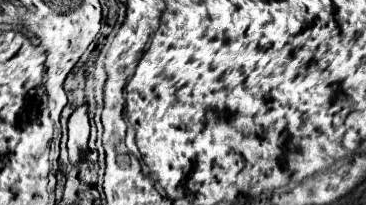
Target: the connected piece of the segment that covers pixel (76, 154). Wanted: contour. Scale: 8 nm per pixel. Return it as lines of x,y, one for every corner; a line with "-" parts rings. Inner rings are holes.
80,105
68,119
68,155
70,165
80,163
82,153
86,151
90,137
90,123
88,123
88,105

